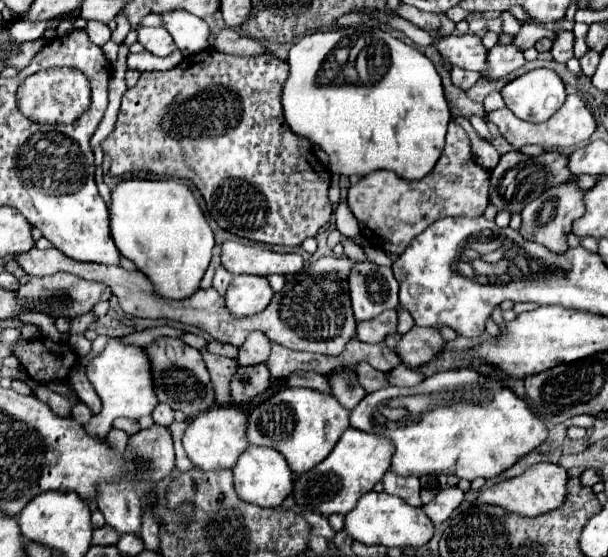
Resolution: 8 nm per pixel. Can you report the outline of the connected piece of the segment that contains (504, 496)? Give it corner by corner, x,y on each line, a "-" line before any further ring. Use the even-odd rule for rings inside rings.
538,462
530,466
524,474
482,490
476,504
492,504
492,506
500,506
504,510
510,510
522,516
538,516
548,510
554,510
556,506
564,502
566,482
568,482
568,474
564,468
560,468
558,464
550,464
550,462

